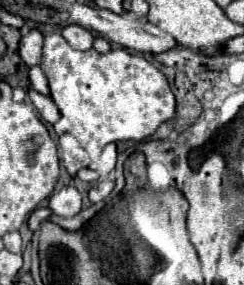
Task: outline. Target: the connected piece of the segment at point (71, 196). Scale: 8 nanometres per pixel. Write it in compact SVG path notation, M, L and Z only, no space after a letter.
M68 185L68 187L58 189L48 199L48 207L52 209L52 213L56 213L60 217L74 217L80 211L80 207L82 207L82 197L80 197L76 187Z

